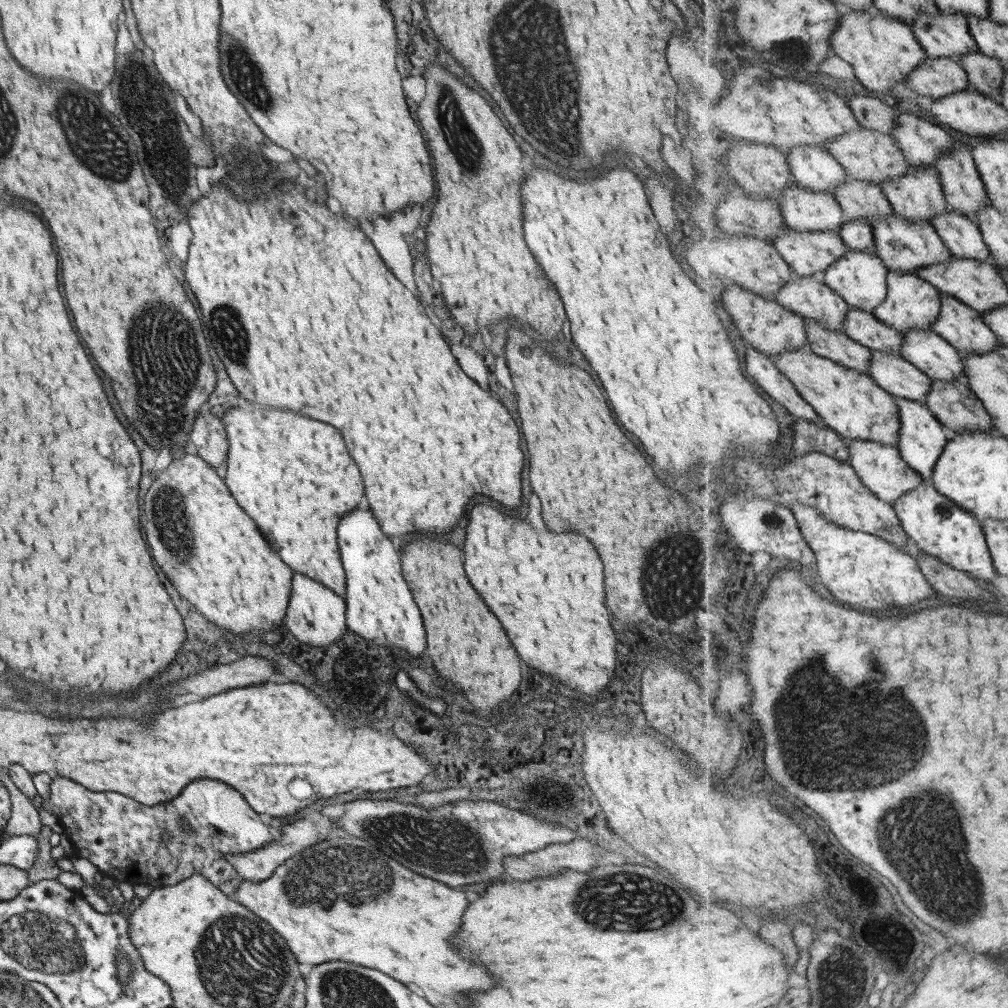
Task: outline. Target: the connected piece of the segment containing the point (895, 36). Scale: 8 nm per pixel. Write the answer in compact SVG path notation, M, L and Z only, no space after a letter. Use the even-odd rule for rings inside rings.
M876 4L870 10L843 9L842 16L838 30L833 37L832 47L838 55L853 65L859 78L859 84L868 88L870 91L886 94L885 96L889 98L891 94L890 90L898 82L906 84L911 74L915 73L919 69L919 66L922 66L929 60L929 53L916 36L913 26L899 18L892 18L891 15L880 10Z

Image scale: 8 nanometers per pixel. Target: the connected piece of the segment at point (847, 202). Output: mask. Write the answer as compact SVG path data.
M850 176L849 180L838 187L836 197L843 206L848 220L868 218L868 220L872 221L874 218L890 218L896 213L885 188L882 184L876 184L875 182L866 182L865 180L858 180Z

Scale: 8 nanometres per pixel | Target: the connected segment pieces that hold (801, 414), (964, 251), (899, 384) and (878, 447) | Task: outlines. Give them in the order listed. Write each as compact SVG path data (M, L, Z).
M747 345L745 353L749 373L766 393L781 403L796 419L826 424L816 407L800 394L792 379L780 370L774 357L764 354L753 345Z
M951 209L951 212L939 214L933 224L958 258L991 261L991 247L988 246L983 230L963 211Z
M874 350L873 353L871 375L880 386L897 397L927 402L935 383L931 376L903 355L884 353L884 350Z
M871 440L849 441L851 447L851 465L859 471L863 481L871 487L880 498L893 505L911 490L916 490L925 483L923 475L908 464L903 451L896 444L872 442Z

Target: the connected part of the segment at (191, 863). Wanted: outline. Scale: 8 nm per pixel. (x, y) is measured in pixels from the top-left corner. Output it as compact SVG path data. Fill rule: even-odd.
M56 776L52 778L50 784L50 796L46 808L59 819L64 836L72 843L74 855L88 859L102 872L110 872L114 880L124 888L126 887L126 854L128 854L128 876L132 880L132 885L140 881L156 884L156 874L158 874L158 884L162 884L162 887L175 885L193 874L202 874L223 893L233 898L240 876L227 861L227 856L252 853L274 842L268 826L262 823L260 815L252 810L240 792L224 782L214 780L193 781L172 801L155 806L143 806L140 802L135 802L132 798L115 791L91 791L68 778ZM163 832L168 832L171 837L166 845L162 840Z

